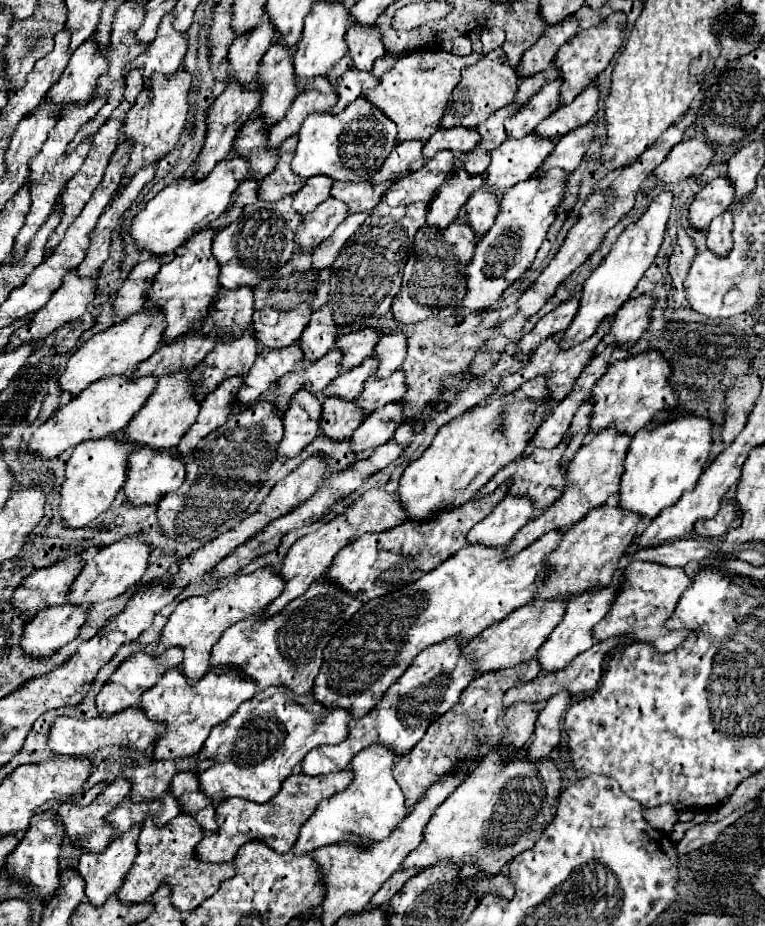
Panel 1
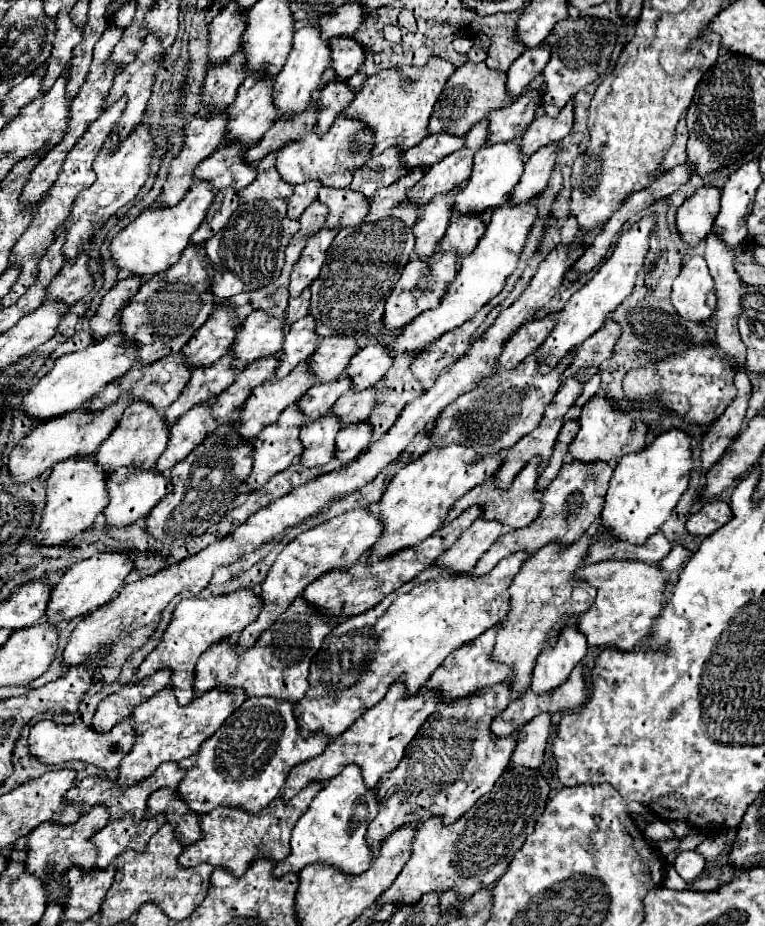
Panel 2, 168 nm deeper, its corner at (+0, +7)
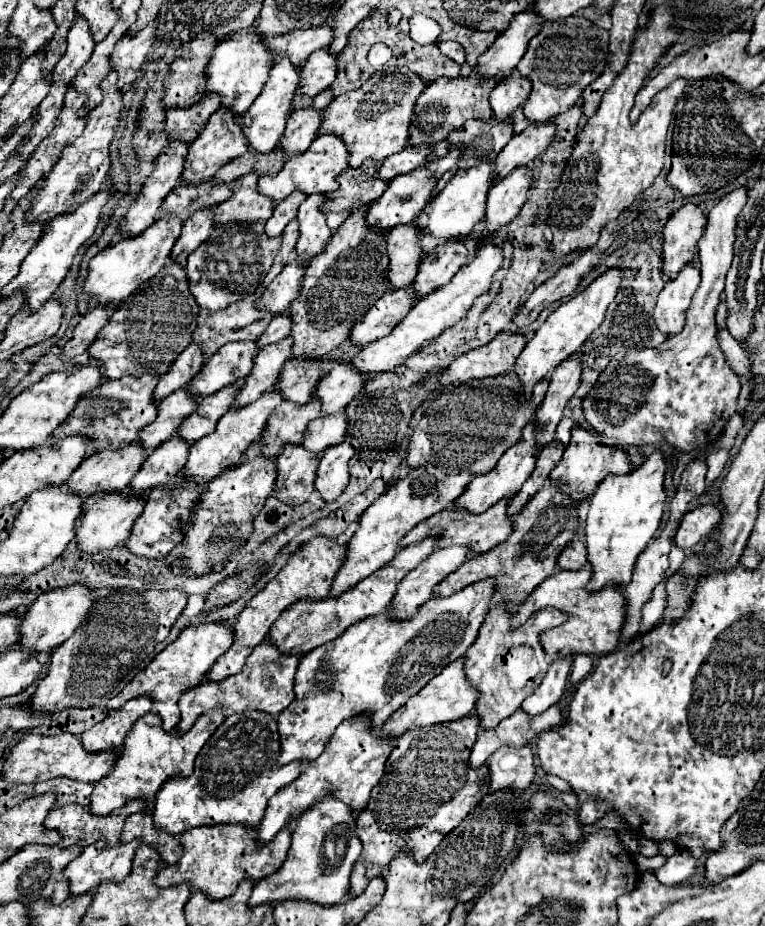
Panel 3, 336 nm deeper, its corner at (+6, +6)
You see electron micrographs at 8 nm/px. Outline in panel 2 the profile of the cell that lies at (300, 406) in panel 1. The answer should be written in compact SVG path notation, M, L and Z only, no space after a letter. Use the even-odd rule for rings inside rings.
M290 405L282 411L280 419L272 425L268 425L266 429L262 429L258 433L258 437L254 439L254 467L252 473L248 477L248 481L240 487L240 493L252 491L252 489L260 489L272 475L284 471L286 467L292 465L292 461L296 459L296 455L300 455L304 451L304 447L300 445L300 429L302 425L308 421L308 417L304 417L304 413L300 413L300 409L296 409L296 405Z

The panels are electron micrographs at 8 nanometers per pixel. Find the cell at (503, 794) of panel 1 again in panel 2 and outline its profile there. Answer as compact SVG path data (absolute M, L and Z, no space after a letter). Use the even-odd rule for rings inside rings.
M520 765L508 767L498 777L492 791L488 791L452 825L444 825L442 817L430 817L420 825L412 843L410 859L392 887L386 889L378 901L410 905L416 903L424 893L442 893L450 887L458 891L458 899L468 899L478 889L490 887L504 875L516 851L534 831L536 821L548 803L548 795L550 785L540 769L524 769Z

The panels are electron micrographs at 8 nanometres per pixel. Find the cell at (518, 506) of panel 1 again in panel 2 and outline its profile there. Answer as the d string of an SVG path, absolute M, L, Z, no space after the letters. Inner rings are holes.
M478 517L458 537L452 549L444 551L440 559L436 559L436 563L448 567L448 571L452 573L468 573L478 563L482 553L486 553L500 535L504 535L504 531L506 527L500 525L500 521Z

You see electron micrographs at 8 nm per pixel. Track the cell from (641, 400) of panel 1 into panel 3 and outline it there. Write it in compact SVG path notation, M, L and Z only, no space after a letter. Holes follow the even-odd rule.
M572 428L572 440L564 450L562 460L558 462L558 466L550 472L550 480L558 484L558 490L562 490L564 494L570 494L570 498L574 498L574 502L582 504L584 500L590 500L596 486L610 474L628 474L632 470L632 464L628 460L628 454L616 448L608 448L602 444L596 444L594 434L580 430L580 428Z

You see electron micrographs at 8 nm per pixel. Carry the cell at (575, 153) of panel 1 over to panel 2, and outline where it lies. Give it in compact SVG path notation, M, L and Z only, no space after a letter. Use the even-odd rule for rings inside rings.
M544 145L544 149L538 149L528 163L524 165L524 173L520 177L520 183L512 191L512 201L524 203L542 193L548 185L548 179L556 167L556 157L560 153L558 145Z

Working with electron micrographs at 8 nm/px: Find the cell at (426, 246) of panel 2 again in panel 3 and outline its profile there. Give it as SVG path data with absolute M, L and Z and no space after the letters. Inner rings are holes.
M412 224L392 228L392 232L388 234L386 252L390 260L390 266L388 266L390 288L398 290L412 284L422 258L420 232Z

